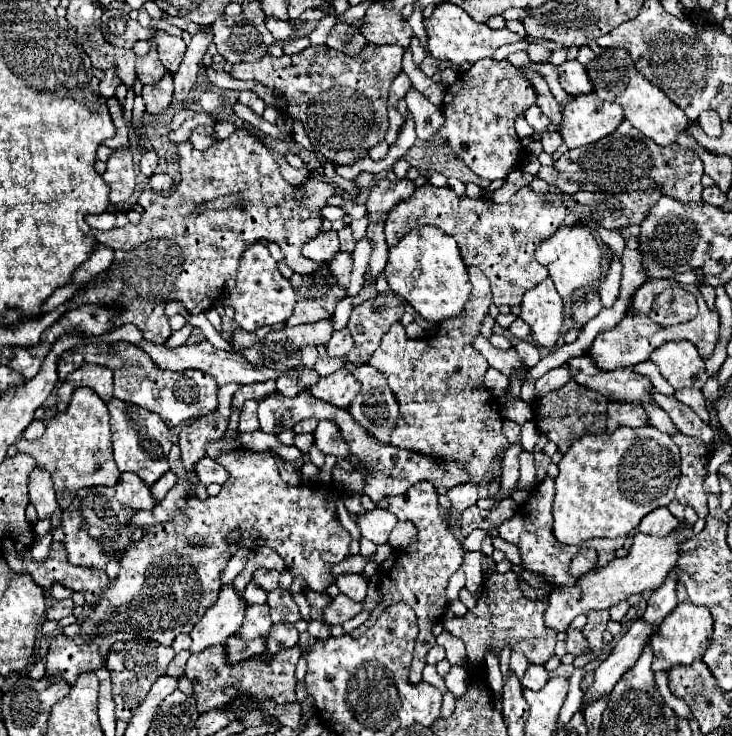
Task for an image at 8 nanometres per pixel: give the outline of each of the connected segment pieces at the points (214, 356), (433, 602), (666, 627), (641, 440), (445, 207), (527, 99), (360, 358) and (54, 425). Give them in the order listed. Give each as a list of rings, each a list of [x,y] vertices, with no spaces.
[[[143,341],[141,343],[141,349],[145,349],[151,359],[161,367],[161,369],[169,369],[169,371],[185,371],[185,369],[201,369],[209,375],[215,377],[217,385],[227,385],[227,383],[241,383],[241,385],[247,385],[247,383],[263,383],[263,381],[269,381],[269,379],[277,379],[277,377],[283,377],[283,375],[293,375],[295,369],[289,369],[289,371],[273,371],[269,367],[263,367],[263,365],[253,365],[249,363],[245,357],[241,357],[241,353],[227,353],[227,351],[219,351],[215,349],[209,341],[201,341],[201,343],[195,343],[195,345],[181,345],[177,349],[167,349],[165,345],[153,345],[149,341]]]
[[[419,481],[407,493],[397,497],[385,497],[377,503],[377,507],[387,509],[397,515],[397,519],[409,519],[417,525],[417,541],[412,543],[403,553],[393,549],[391,557],[383,561],[379,567],[379,585],[385,593],[385,599],[401,599],[405,601],[417,615],[419,621],[439,623],[449,601],[445,597],[449,577],[459,569],[463,561],[463,547],[455,541],[451,533],[451,525],[445,523],[443,515],[437,509],[437,493],[433,485]]]
[[[691,601],[679,603],[669,617],[661,623],[659,631],[651,637],[651,649],[653,649],[653,671],[669,671],[675,665],[691,665],[695,659],[701,659],[705,649],[709,647],[713,631],[713,617],[709,609],[697,607]]]
[[[617,427],[613,433],[589,435],[573,441],[571,449],[563,455],[559,463],[559,475],[555,479],[555,503],[553,503],[553,533],[563,545],[579,545],[585,539],[609,537],[631,533],[639,521],[657,507],[669,505],[675,497],[675,487],[679,481],[681,465],[679,451],[667,433],[655,427]]]
[[[421,185],[409,197],[409,201],[401,201],[389,211],[385,223],[385,239],[387,245],[393,247],[407,235],[411,229],[419,225],[433,225],[447,235],[455,237],[461,257],[467,267],[479,267],[491,283],[493,303],[499,305],[519,305],[523,291],[535,287],[549,273],[535,259],[535,249],[549,239],[559,227],[575,227],[587,225],[591,229],[605,227],[611,231],[623,231],[629,225],[641,225],[641,221],[649,215],[651,207],[661,197],[661,191],[641,193],[641,191],[625,191],[625,193],[589,193],[579,191],[573,195],[565,195],[561,191],[549,191],[545,195],[537,195],[529,185],[521,187],[511,201],[499,205],[487,201],[487,197],[471,199],[457,197],[451,187],[433,187]]]
[[[485,59],[485,61],[477,61],[469,71],[461,71],[457,75],[459,79],[447,87],[441,111],[445,115],[445,123],[443,127],[439,127],[437,137],[445,139],[447,145],[451,147],[451,151],[479,177],[495,181],[495,179],[503,179],[515,165],[519,159],[519,141],[517,141],[517,133],[515,133],[515,119],[519,115],[523,115],[531,105],[537,103],[537,93],[531,85],[531,81],[523,75],[521,67],[511,65],[507,59],[495,61],[495,59]]]
[[[391,293],[357,305],[349,319],[355,347],[347,359],[355,365],[365,365],[387,329],[401,320],[401,315],[405,312],[404,306],[404,302]]]
[[[79,387],[73,391],[67,411],[61,415],[55,415],[49,421],[47,431],[41,439],[37,441],[21,439],[19,445],[15,443],[15,447],[21,453],[33,455],[37,461],[37,467],[51,473],[61,509],[67,509],[71,505],[75,493],[81,487],[97,487],[97,485],[113,487],[121,475],[113,459],[107,405],[89,387]]]

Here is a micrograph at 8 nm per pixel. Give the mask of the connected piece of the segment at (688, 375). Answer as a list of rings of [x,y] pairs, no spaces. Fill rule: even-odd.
[[[667,341],[651,353],[649,361],[653,361],[661,369],[661,375],[675,389],[701,389],[707,381],[705,363],[689,341]]]

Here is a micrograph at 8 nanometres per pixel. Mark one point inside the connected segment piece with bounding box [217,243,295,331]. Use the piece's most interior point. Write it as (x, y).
(262, 296)

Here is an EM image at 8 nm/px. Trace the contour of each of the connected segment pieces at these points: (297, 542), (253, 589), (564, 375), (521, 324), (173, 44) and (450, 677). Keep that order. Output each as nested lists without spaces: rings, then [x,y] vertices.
[[[235,449],[231,453],[221,453],[217,461],[229,469],[229,479],[223,483],[219,495],[209,497],[207,501],[199,501],[197,497],[189,497],[189,507],[181,515],[175,515],[169,523],[159,523],[143,531],[143,539],[131,543],[123,557],[121,569],[113,585],[105,589],[103,597],[89,613],[89,617],[81,623],[81,633],[69,643],[59,643],[59,635],[51,639],[47,651],[47,665],[45,677],[61,677],[69,687],[73,687],[75,679],[81,673],[95,671],[101,667],[99,655],[109,653],[111,645],[119,639],[135,639],[145,637],[153,639],[161,645],[171,645],[175,635],[189,633],[193,625],[205,615],[205,611],[217,601],[221,589],[221,573],[225,569],[230,557],[227,543],[227,533],[233,529],[241,531],[241,547],[257,547],[269,545],[275,549],[287,565],[293,569],[293,577],[303,577],[311,591],[325,593],[327,587],[333,583],[333,565],[347,559],[351,535],[341,525],[337,515],[337,499],[325,487],[291,487],[279,475],[281,457],[277,453],[255,453],[249,449]]]
[[[249,581],[247,587],[245,587],[245,601],[251,605],[251,603],[265,603],[267,601],[267,591],[261,589],[255,585],[255,581]]]
[[[561,365],[561,367],[555,367],[551,371],[547,371],[543,377],[537,379],[535,383],[535,395],[541,395],[541,393],[549,393],[553,389],[559,389],[563,387],[567,381],[569,381],[569,367],[567,365]]]
[[[517,317],[517,319],[511,323],[509,331],[511,331],[511,335],[513,335],[515,339],[529,339],[529,335],[531,335],[529,325],[527,325],[521,317]]]
[[[157,31],[153,39],[157,43],[157,51],[159,51],[161,63],[171,73],[175,73],[183,61],[183,53],[186,51],[186,45],[183,43],[183,39],[181,37],[173,37],[173,35],[165,33],[165,31]]]
[[[453,665],[451,671],[445,675],[445,685],[455,697],[461,697],[463,691],[467,689],[467,685],[469,685],[467,671],[461,665]]]

